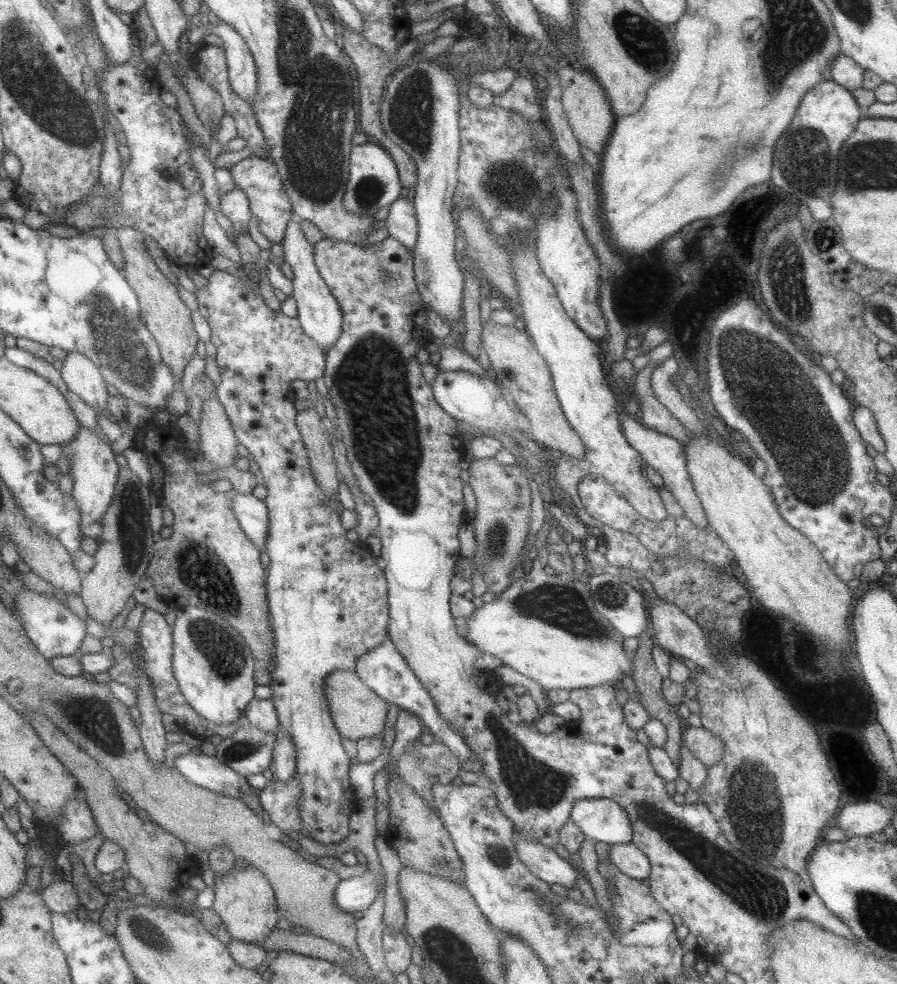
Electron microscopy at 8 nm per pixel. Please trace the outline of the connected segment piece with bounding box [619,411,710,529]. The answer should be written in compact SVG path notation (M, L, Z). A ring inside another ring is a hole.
M623 411L619 414L619 420L621 421L621 427L626 440L628 440L628 444L641 454L644 462L659 472L659 475L662 476L662 480L664 481L664 488L668 489L676 501L679 502L684 515L695 524L695 527L700 527L701 529L710 527L686 468L683 444L671 436L666 436L665 434L660 434L655 430L646 428L643 423L634 419L634 413L631 414Z

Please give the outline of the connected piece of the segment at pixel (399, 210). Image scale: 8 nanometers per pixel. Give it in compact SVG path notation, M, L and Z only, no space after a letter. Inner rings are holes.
M400 197L390 204L390 214L382 223L391 238L402 242L406 248L413 250L418 242L418 220L413 203Z

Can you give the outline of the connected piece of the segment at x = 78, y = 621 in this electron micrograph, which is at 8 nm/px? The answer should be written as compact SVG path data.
M22 587L15 598L15 607L27 635L46 658L72 656L78 652L87 635L86 621L78 617L67 602L58 600L54 595L40 594L30 587Z

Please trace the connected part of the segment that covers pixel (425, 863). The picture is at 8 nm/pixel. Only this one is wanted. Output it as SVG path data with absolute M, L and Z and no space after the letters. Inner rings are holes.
M391 760L384 766L388 774L387 791L388 796L390 796L390 822L385 840L397 850L404 867L410 867L415 871L433 874L461 884L463 880L459 874L463 872L463 862L450 834L446 831L436 812L409 784L406 784L399 777L396 764L397 761Z

